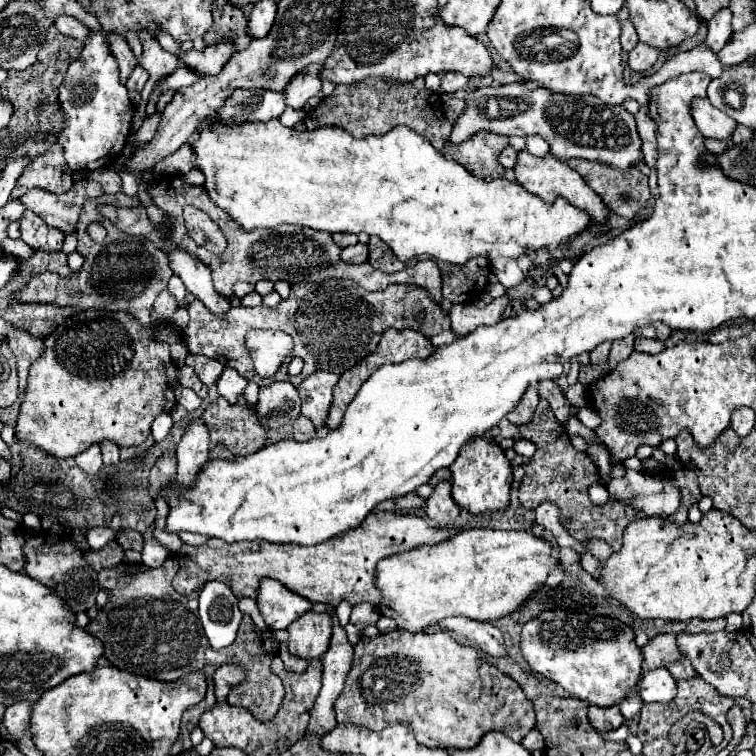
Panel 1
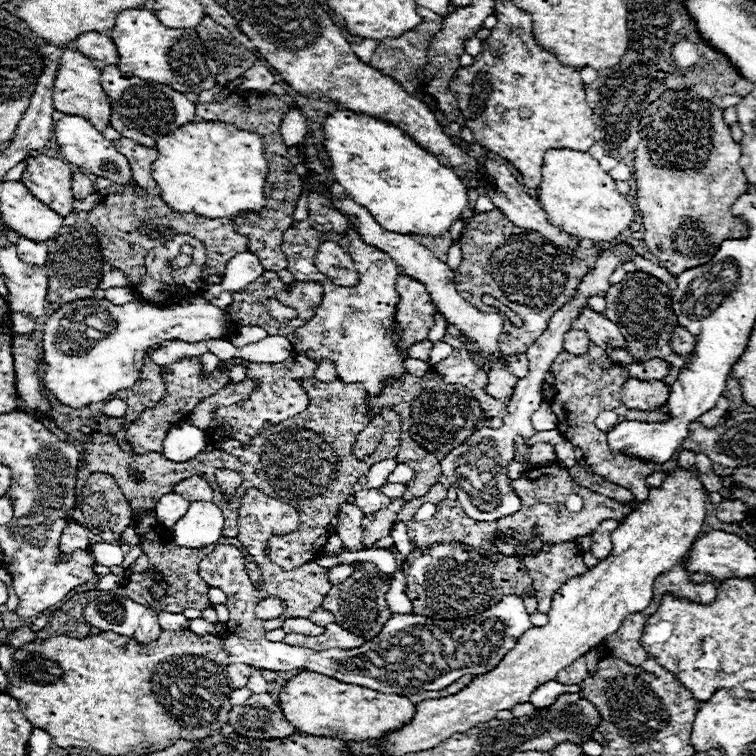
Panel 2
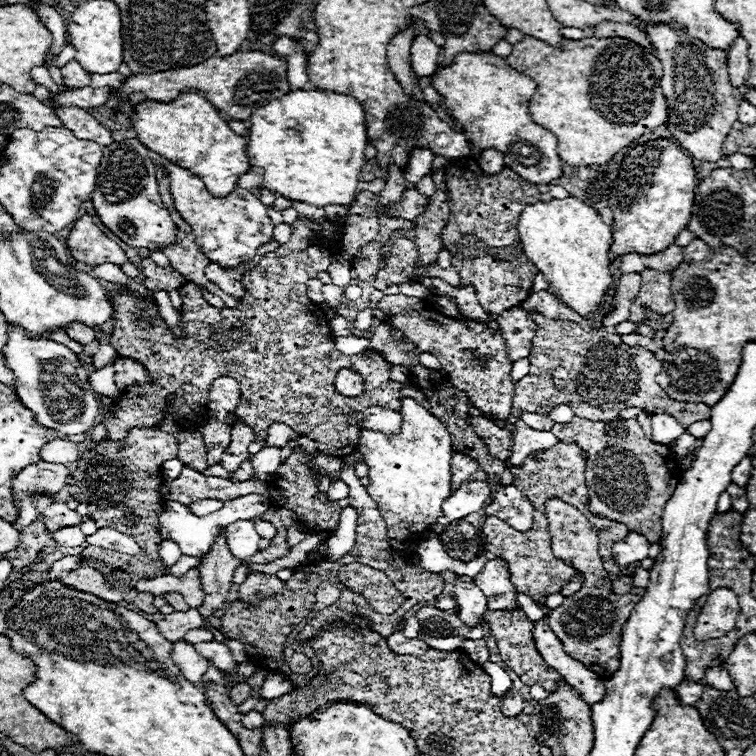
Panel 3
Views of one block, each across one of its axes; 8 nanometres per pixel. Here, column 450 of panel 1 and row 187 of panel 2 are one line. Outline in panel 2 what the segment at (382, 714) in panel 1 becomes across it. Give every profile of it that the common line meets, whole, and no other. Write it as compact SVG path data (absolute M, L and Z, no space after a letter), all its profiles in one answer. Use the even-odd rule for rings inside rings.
M668 90L654 100L640 120L640 142L636 146L634 178L636 178L636 204L642 214L644 242L672 276L684 270L706 264L728 238L746 238L748 228L742 220L730 214L734 200L748 192L748 178L738 166L740 146L732 140L730 128L722 118L722 110L692 90Z

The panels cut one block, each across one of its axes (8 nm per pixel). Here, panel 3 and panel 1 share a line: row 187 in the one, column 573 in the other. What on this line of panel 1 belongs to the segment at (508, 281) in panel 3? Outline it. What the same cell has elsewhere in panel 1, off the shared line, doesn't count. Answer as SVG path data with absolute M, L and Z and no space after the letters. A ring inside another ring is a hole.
M540 400L534 418L526 426L518 426L520 436L536 444L536 454L532 460L524 466L526 474L522 478L518 498L526 508L536 508L542 502L554 502L560 508L560 520L562 526L576 538L602 538L606 540L614 552L622 548L622 532L624 528L638 518L644 518L644 512L634 510L632 506L620 504L610 496L610 500L604 506L596 506L588 498L588 486L600 482L596 474L594 462L588 458L588 454L580 454L572 444L564 430L564 426L554 418L550 406L546 400Z

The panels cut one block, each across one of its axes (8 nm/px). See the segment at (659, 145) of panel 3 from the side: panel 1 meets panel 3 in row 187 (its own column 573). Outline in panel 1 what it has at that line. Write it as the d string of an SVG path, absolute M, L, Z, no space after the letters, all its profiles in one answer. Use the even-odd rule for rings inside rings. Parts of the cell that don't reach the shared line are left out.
M542 612L522 628L522 656L530 668L562 686L570 696L600 708L618 706L628 698L642 674L642 652L634 642L634 630L608 616L572 612Z

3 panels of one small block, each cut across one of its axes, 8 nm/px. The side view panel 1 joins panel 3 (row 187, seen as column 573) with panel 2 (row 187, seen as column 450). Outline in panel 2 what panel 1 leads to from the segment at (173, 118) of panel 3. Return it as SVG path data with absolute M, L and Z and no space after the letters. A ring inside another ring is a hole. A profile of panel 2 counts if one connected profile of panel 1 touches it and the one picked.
M188 122L156 140L158 160L152 164L152 176L160 186L160 196L176 212L194 212L206 218L232 218L238 212L262 210L266 206L264 182L268 164L264 160L262 138L254 132L238 130L226 122Z

